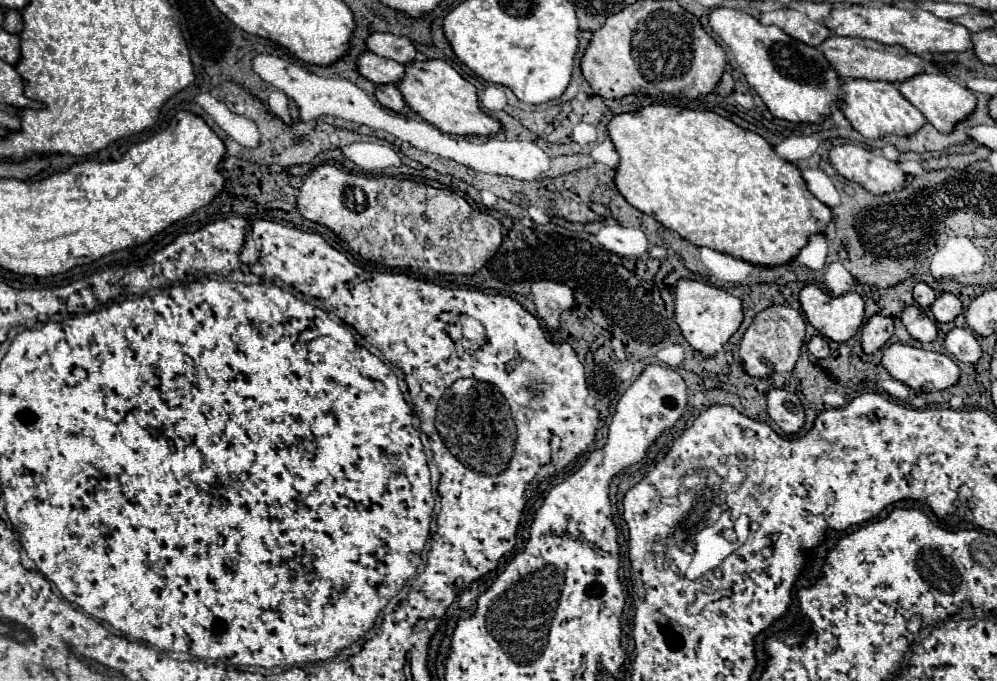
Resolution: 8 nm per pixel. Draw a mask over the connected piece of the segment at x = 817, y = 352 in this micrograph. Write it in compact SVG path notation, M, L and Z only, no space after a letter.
M813 336L811 342L807 344L807 348L809 348L809 352L811 352L815 358L819 358L819 360L829 356L829 346L827 346L825 338L821 338L821 336Z

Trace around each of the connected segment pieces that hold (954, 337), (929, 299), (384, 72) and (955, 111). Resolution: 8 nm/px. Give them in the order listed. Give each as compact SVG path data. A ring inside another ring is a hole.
M953 328L945 336L945 348L951 356L965 364L977 364L981 358L979 342L969 328Z
M919 282L919 284L915 284L913 298L915 298L915 302L917 302L921 308L929 308L929 306L933 304L933 300L935 300L935 292L933 292L931 286Z
M365 52L357 60L359 74L363 74L367 80L375 84L399 84L399 80L405 76L405 64L399 64L389 58L381 58L373 52Z
M917 74L917 76L901 82L897 88L927 118L927 122L933 124L941 134L951 134L953 128L959 122L967 120L977 106L975 94L971 90L967 90L965 86L961 86L959 82L953 82L945 74Z

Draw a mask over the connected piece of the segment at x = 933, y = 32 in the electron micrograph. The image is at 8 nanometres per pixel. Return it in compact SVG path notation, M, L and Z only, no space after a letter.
M893 4L865 8L865 6L851 6L847 10L833 10L831 16L825 20L825 26L839 36L857 36L857 38L871 38L881 44L901 44L913 54L935 54L935 52L965 52L973 48L971 32L955 24L951 20L941 20L931 12L925 10L901 10Z

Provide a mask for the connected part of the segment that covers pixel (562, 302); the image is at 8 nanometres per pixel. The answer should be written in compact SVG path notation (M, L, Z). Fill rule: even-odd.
M551 280L535 282L531 290L533 290L533 302L535 302L539 318L543 320L549 332L555 332L559 328L559 314L573 306L571 290Z

